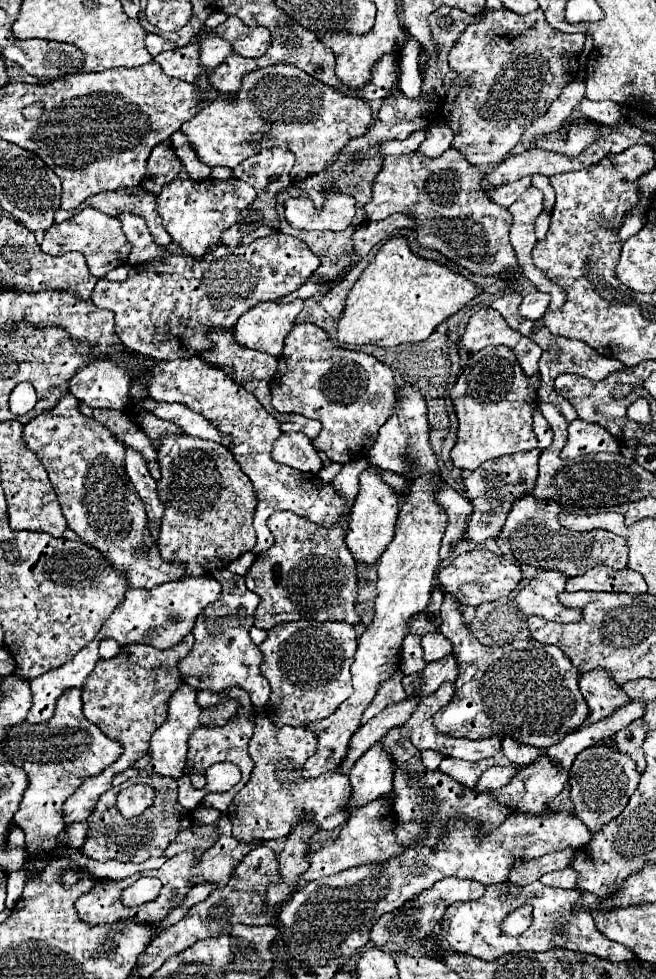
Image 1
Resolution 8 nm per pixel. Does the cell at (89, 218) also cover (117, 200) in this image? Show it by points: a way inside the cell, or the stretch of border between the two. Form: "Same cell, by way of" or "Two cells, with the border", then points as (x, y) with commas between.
Two cells, with the border (62, 222), (70, 220), (73, 216), (79, 214), (81, 210), (85, 210), (85, 208), (96, 208), (109, 216), (119, 217)

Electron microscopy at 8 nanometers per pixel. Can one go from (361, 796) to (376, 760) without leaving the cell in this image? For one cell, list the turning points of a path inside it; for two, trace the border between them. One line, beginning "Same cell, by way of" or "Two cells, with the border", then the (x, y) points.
Same cell, by way of (371, 778)

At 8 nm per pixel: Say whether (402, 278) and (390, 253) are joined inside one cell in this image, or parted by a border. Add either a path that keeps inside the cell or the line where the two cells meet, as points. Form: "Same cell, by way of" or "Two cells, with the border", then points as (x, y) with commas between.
Same cell, by way of (399, 271), (392, 258)

